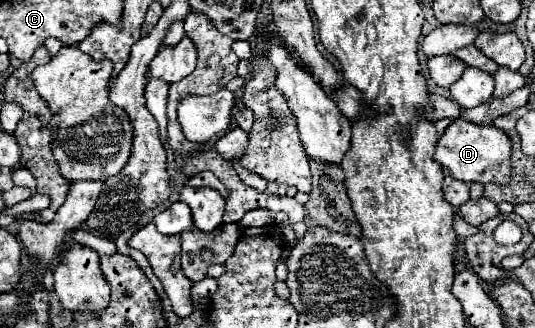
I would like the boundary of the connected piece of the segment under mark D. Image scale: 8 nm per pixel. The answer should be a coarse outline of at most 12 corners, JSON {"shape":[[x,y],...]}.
{"shape":[[455,119],[433,159],[465,183],[505,185],[511,141]]}

